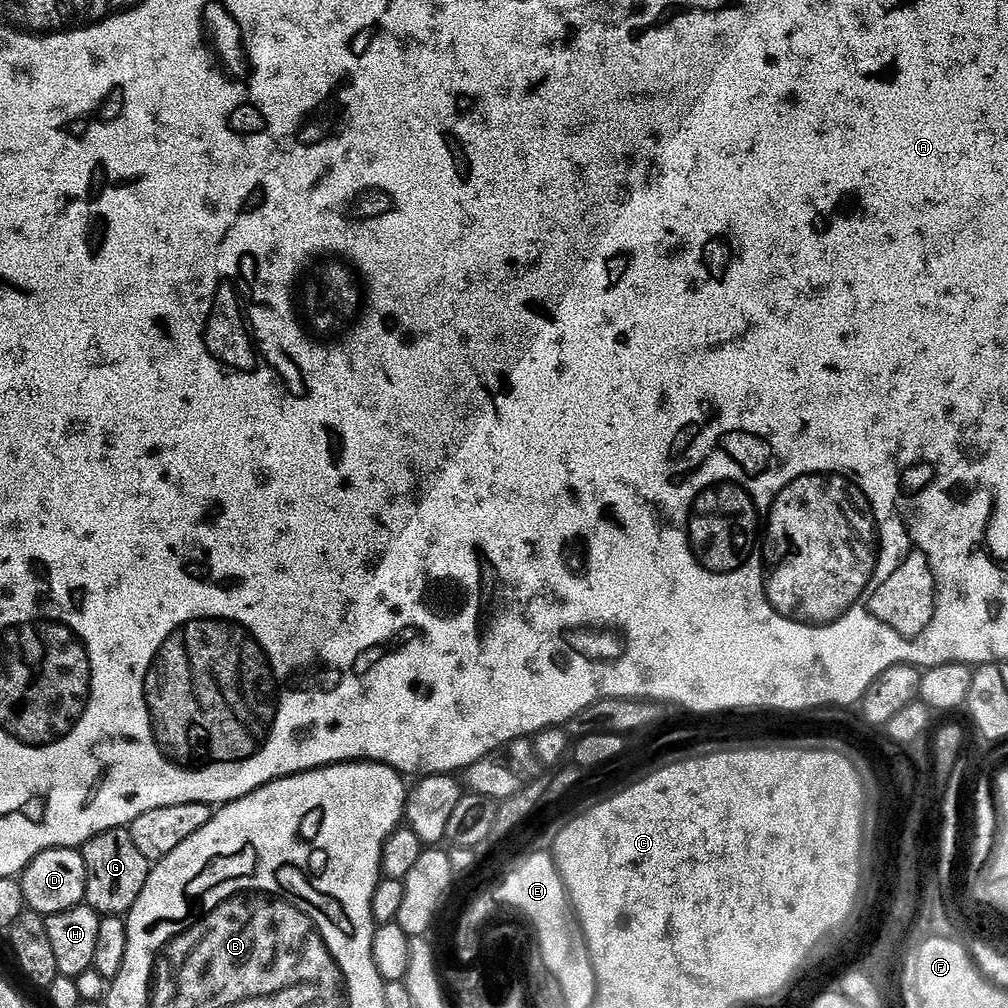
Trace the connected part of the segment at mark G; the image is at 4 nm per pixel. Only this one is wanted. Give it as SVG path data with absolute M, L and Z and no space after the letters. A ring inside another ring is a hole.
M127 827L111 828L82 845L86 862L86 894L88 907L105 916L127 917L128 911L138 902L138 894L148 881L153 865L142 858L138 846L134 846L131 831Z

